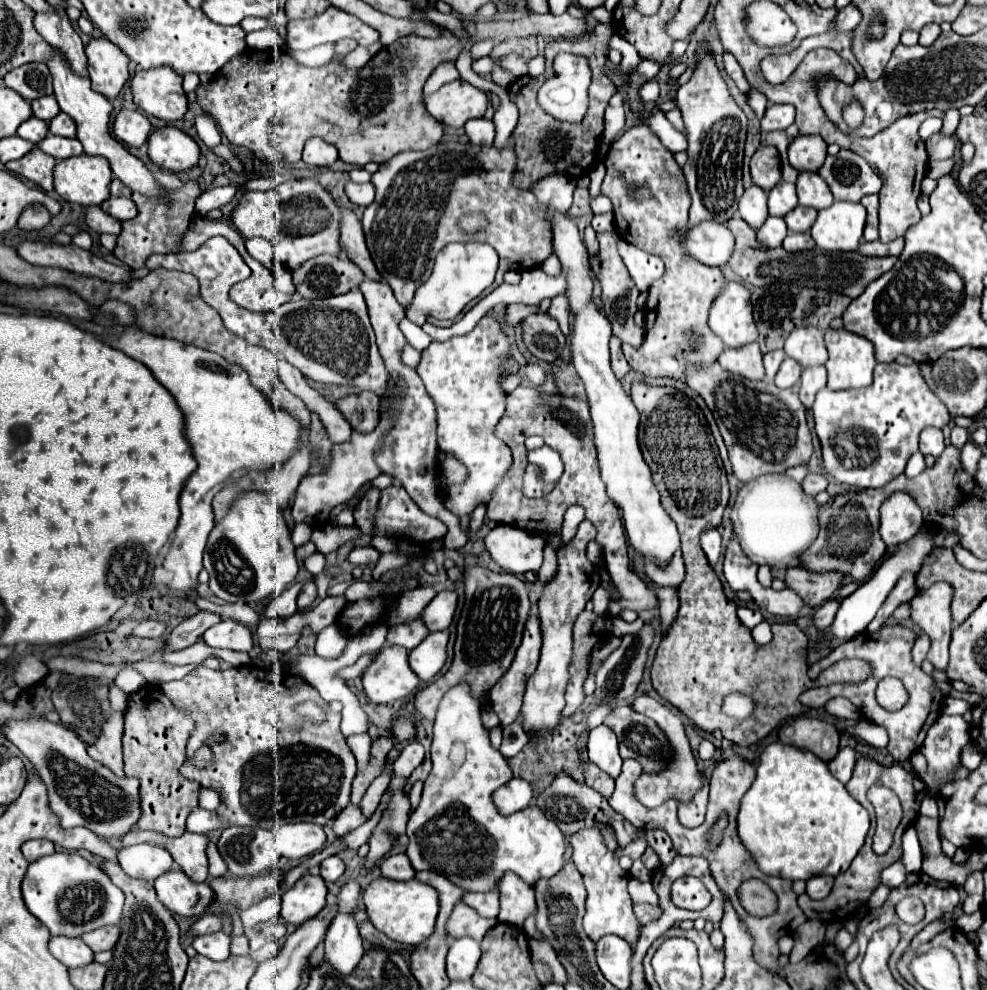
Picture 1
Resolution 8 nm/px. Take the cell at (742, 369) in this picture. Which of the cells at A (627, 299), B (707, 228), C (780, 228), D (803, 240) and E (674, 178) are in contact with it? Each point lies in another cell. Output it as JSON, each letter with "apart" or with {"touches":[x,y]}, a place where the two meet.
{"A":"apart","B":"apart","C":"apart","D":"apart","E":{"touches":[720,354]}}

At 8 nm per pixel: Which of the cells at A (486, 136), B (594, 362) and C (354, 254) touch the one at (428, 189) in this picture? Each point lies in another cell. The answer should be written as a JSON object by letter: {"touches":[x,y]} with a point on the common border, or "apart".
{"A":{"touches":[479,146]},"B":{"touches":[547,226]},"C":{"touches":[368,250]}}

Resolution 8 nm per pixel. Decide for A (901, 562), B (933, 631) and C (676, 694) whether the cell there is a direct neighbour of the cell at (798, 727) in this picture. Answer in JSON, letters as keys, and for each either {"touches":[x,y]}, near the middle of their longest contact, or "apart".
{"A":"apart","B":"apart","C":{"touches":[789,719]}}

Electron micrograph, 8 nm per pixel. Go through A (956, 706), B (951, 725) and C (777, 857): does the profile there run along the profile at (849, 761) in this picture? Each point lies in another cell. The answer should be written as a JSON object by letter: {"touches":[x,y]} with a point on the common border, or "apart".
{"A":"apart","B":"apart","C":{"touches":[834,775]}}

